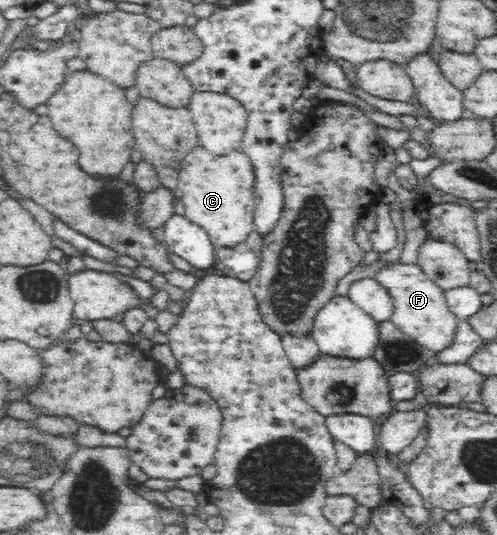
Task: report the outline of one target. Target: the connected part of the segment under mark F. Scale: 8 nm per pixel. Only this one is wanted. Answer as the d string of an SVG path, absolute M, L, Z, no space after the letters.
M392 262L375 272L374 280L387 290L393 311L390 322L404 334L411 336L419 344L435 352L453 344L459 320L449 311L445 292L431 281L417 264Z

